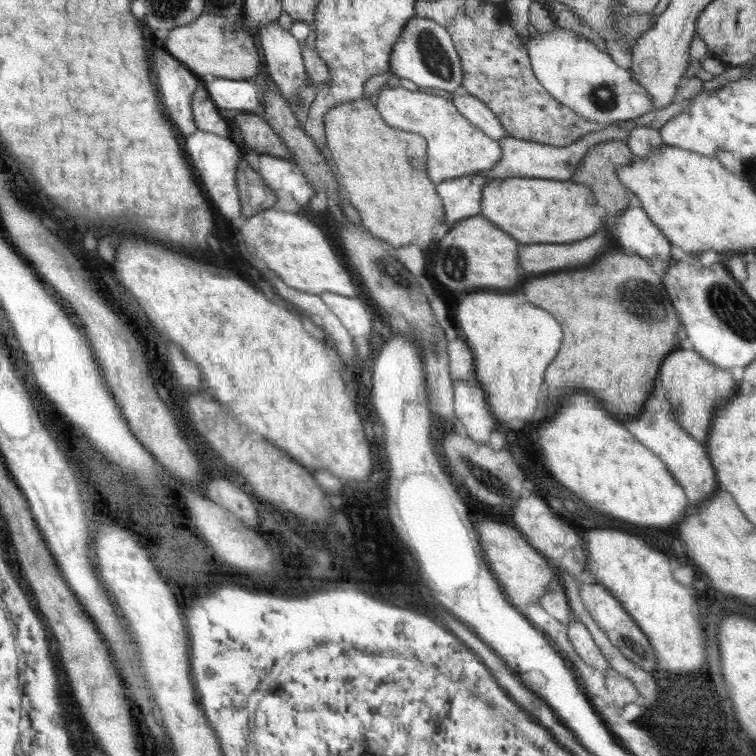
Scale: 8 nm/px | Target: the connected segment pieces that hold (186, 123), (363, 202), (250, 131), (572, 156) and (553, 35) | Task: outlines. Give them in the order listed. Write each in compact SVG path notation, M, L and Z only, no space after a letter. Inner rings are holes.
M154 48L153 71L157 74L158 86L161 87L162 103L169 110L174 126L182 130L184 138L194 134L199 128L190 103L200 80L162 48Z
M359 99L358 101L348 101L344 104L333 106L332 109L324 116L324 131L326 142L329 147L330 160L336 166L342 190L346 192L347 199L357 209L360 214L363 226L374 236L389 244L393 249L406 246L409 244L418 245L423 251L432 244L432 228L434 224L438 226L440 222L445 220L445 205L442 202L440 194L436 189L436 183L429 178L428 168L428 143L426 139L419 134L408 132L399 128L390 126L389 123L381 117L381 113L377 110L374 101Z
M239 113L234 122L244 137L244 144L262 156L292 158L293 151L284 139L259 114Z
M615 126L587 134L568 146L550 146L542 142L528 142L510 136L502 137L497 140L503 150L501 160L493 166L492 170L482 170L478 175L488 179L542 178L571 181L573 174L577 173L578 166L590 149L604 141L621 140L626 142L628 137L629 131L618 131Z
M554 27L548 32L539 32L529 38L526 47L533 58L534 74L542 86L563 106L589 121L609 124L632 120L654 110L649 91L633 77L630 69L620 68L609 54L572 30Z

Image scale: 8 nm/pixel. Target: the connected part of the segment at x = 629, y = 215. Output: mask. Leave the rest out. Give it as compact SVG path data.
M635 203L629 209L624 209L615 217L615 224L617 225L612 230L609 227L607 229L610 231L611 237L614 238L618 247L626 247L646 260L649 260L651 257L660 257L669 262L674 261L670 254L670 245L672 243L638 203Z

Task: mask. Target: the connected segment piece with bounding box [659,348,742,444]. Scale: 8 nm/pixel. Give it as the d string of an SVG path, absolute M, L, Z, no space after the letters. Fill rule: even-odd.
M674 349L668 357L661 362L660 384L669 399L677 421L689 431L698 442L708 440L709 430L716 417L717 410L722 405L728 404L730 398L737 397L742 390L742 380L734 378L731 370L724 370L709 359L702 358L694 349Z

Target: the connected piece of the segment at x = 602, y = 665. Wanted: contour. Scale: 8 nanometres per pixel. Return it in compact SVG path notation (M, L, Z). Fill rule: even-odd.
M576 620L567 625L567 635L571 640L577 654L582 660L596 670L605 671L609 668L609 662L600 647L594 642L591 632L584 623Z

